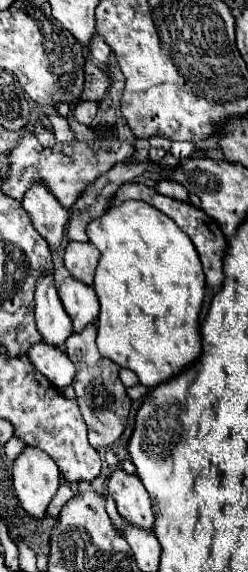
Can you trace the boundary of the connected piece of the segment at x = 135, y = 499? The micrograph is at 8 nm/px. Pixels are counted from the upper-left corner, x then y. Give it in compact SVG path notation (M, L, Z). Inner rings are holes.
M119 467L111 473L107 481L107 489L109 495L115 499L117 511L125 521L141 529L153 531L155 517L153 517L149 493L145 493L145 487L141 485L141 479L137 475L129 475Z

